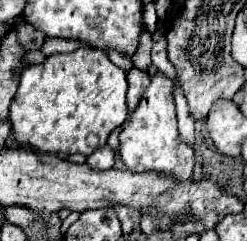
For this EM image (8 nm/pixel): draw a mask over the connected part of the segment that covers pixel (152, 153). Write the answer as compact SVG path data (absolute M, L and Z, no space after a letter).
M161 72L151 76L151 84L145 90L145 96L141 96L137 110L133 110L133 114L129 114L127 122L121 126L119 154L121 154L123 164L129 170L133 170L133 172L145 172L145 170L167 172L179 180L191 178L195 154L193 154L191 146L187 146L179 140L173 90L175 90L175 84L169 78L163 78Z

